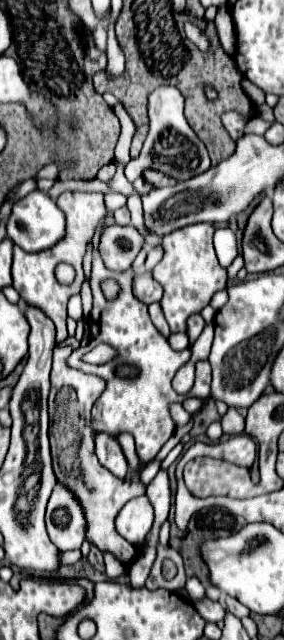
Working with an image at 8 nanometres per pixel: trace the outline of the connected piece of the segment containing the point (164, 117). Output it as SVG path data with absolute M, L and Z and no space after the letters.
M160 86L150 94L148 100L148 116L150 116L150 132L142 146L142 152L136 160L130 160L124 168L124 174L130 182L140 178L142 170L152 166L164 174L170 174L176 180L188 180L196 174L202 174L210 168L210 156L204 142L196 136L184 116L184 96L174 86Z

